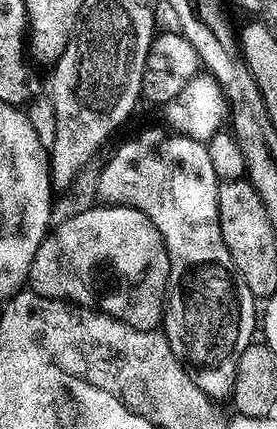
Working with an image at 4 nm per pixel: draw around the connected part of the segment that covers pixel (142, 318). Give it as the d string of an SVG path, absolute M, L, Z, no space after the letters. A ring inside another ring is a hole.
M95 206L76 214L76 218L68 218L68 222L57 225L42 239L36 258L32 258L28 288L44 298L106 312L136 330L152 332L162 322L169 273L170 259L164 238L143 212L121 206Z

